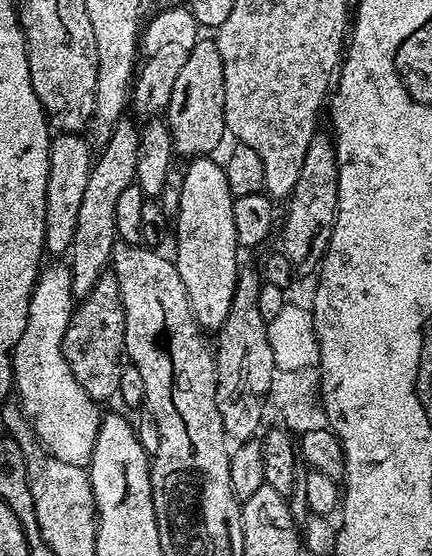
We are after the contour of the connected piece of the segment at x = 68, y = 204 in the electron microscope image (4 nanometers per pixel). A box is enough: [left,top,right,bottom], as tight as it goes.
[45,133,91,255]

